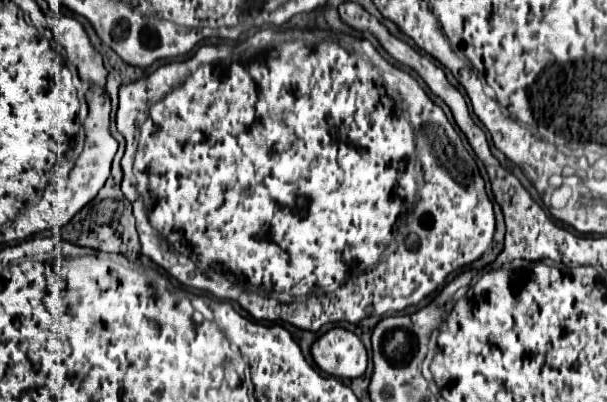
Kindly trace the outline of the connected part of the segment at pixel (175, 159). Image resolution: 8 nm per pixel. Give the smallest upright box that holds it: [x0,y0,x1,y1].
[117,30,495,332]

